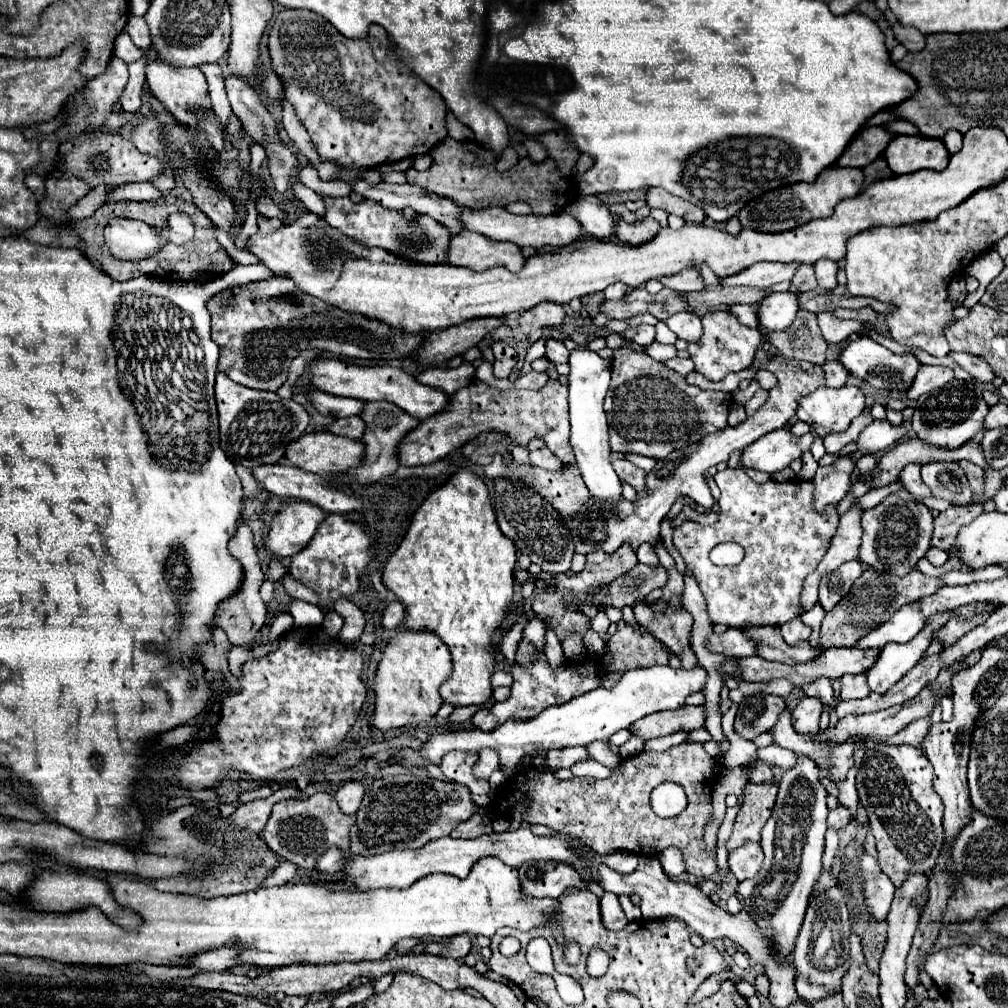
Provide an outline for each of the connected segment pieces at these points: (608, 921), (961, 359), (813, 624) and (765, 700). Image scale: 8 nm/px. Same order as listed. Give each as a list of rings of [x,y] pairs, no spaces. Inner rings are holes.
[[[604,893],[600,899],[600,915],[602,915],[602,923],[604,927],[610,927],[610,931],[620,931],[628,925],[628,919],[618,903],[618,897],[614,897],[612,893]]]
[[[950,353],[950,357],[960,365],[960,367],[964,367],[974,379],[978,379],[978,381],[984,381],[984,383],[992,383],[994,381],[994,371],[992,371],[992,367],[984,361],[984,359],[980,359],[980,357],[976,357],[976,355],[970,355],[970,353]]]
[[[820,605],[812,607],[810,611],[802,613],[802,621],[812,629],[812,637],[810,637],[810,645],[812,647],[820,647],[820,639],[818,639],[818,633],[820,633],[820,623],[824,619],[824,609]]]
[[[754,693],[746,695],[738,703],[738,713],[734,721],[734,729],[744,739],[754,739],[760,733],[766,733],[774,727],[780,713],[784,711],[786,703],[778,695],[768,693]]]

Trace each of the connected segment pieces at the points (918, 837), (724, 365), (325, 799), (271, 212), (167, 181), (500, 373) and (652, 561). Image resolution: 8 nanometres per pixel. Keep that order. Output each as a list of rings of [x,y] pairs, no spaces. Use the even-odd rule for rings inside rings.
[[[912,745],[868,747],[856,775],[860,805],[866,809],[876,837],[880,869],[896,887],[912,873],[930,873],[944,845],[944,807],[932,789],[932,775],[932,763],[924,757],[922,749]]]
[[[728,311],[706,313],[702,317],[702,325],[704,325],[702,339],[698,343],[688,345],[690,359],[694,361],[694,369],[698,373],[702,373],[710,381],[720,381],[728,373],[738,373],[742,369],[752,367],[754,353],[762,345],[762,333],[758,329],[748,329],[748,327],[740,325],[740,321]]]
[[[316,793],[310,799],[304,801],[282,801],[272,809],[272,815],[266,823],[266,829],[262,831],[268,847],[272,847],[274,853],[278,853],[282,859],[296,863],[302,869],[314,871],[318,857],[328,851],[330,847],[340,847],[342,851],[348,851],[350,847],[350,827],[356,821],[354,815],[344,815],[336,803],[336,799],[328,793]]]
[[[264,195],[256,201],[256,211],[258,211],[258,215],[262,215],[262,217],[278,217],[278,219],[286,219],[286,217],[288,217],[280,207],[276,207],[276,205],[272,203],[272,199],[268,199],[268,197],[264,197]]]
[[[165,174],[159,175],[156,179],[150,181],[162,193],[172,190],[176,186],[176,178]]]
[[[494,343],[494,355],[496,355],[496,361],[494,361],[494,375],[498,379],[502,377],[508,377],[516,365],[518,365],[518,355],[516,355],[516,349],[506,345],[506,343]]]
[[[650,543],[640,545],[640,547],[638,547],[638,551],[636,551],[636,555],[638,555],[638,561],[640,561],[640,563],[644,563],[644,565],[650,565],[650,567],[660,565],[658,555],[656,555],[656,551],[654,551],[654,545],[650,545]]]

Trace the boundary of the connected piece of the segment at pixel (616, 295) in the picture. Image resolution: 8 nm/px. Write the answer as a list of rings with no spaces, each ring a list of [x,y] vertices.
[[[612,283],[610,287],[604,289],[604,295],[606,295],[606,299],[620,299],[620,297],[626,295],[626,291],[628,291],[628,285],[624,285],[624,283]]]

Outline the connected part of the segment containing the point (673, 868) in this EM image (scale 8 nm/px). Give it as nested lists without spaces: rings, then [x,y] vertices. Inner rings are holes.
[[[668,847],[658,855],[662,869],[668,877],[678,877],[684,873],[684,859],[682,859],[682,851],[676,847]]]

